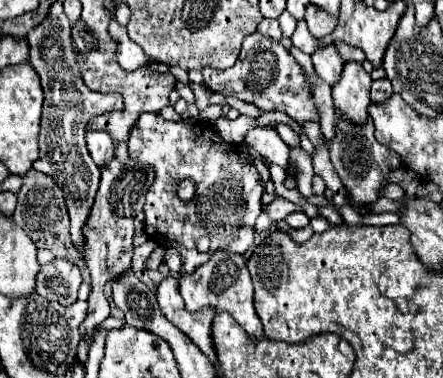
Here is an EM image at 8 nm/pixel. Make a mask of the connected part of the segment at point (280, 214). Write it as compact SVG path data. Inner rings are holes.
M282 197L274 199L274 201L268 205L268 215L274 219L274 223L280 223L280 221L282 221L288 213L292 213L292 211L298 211L298 207L296 207L294 203L282 199Z

